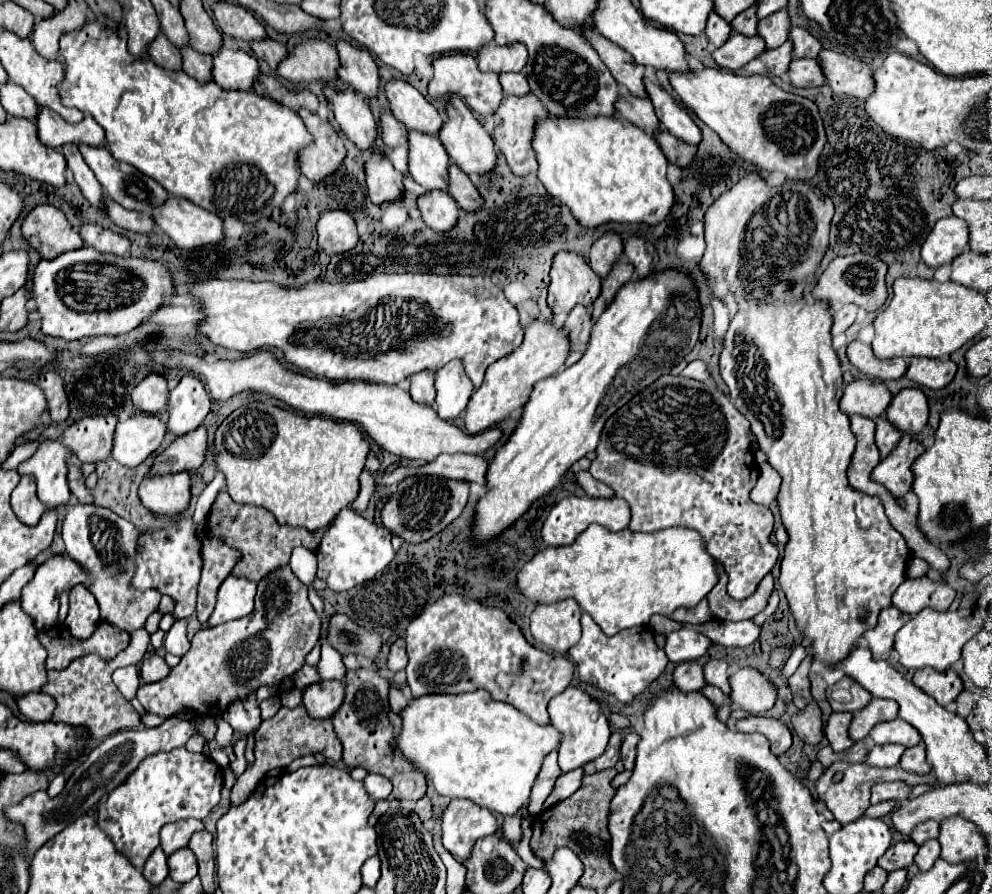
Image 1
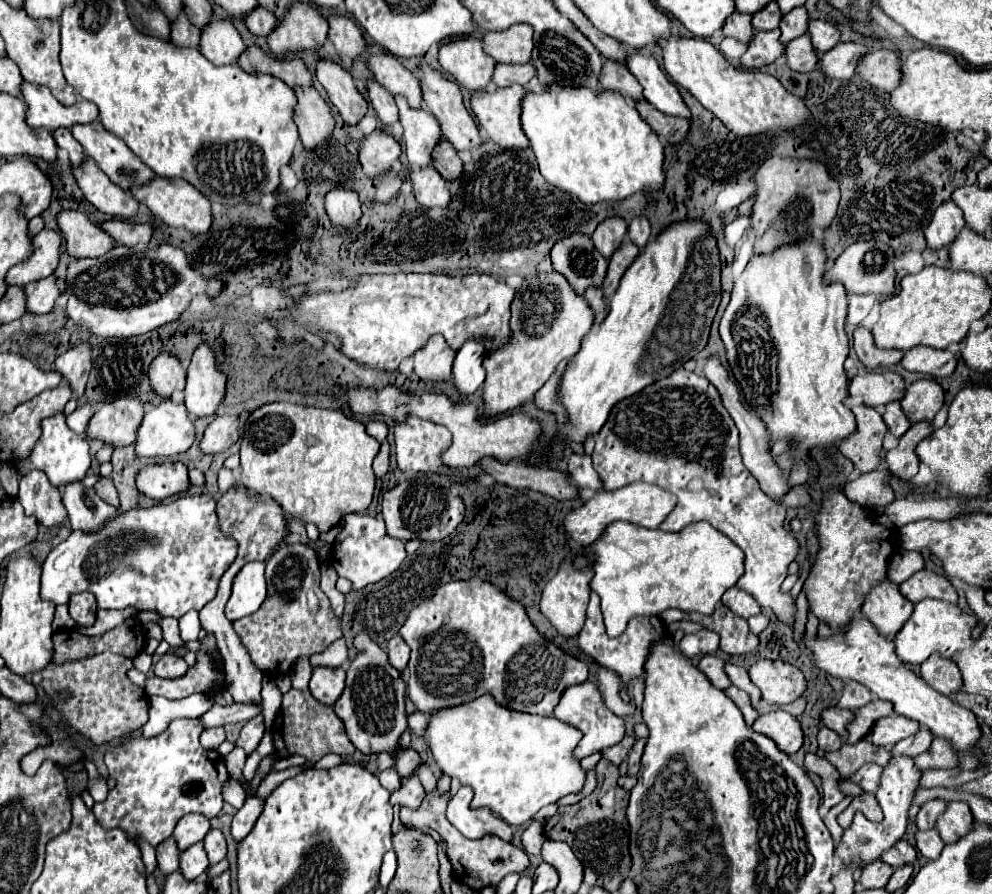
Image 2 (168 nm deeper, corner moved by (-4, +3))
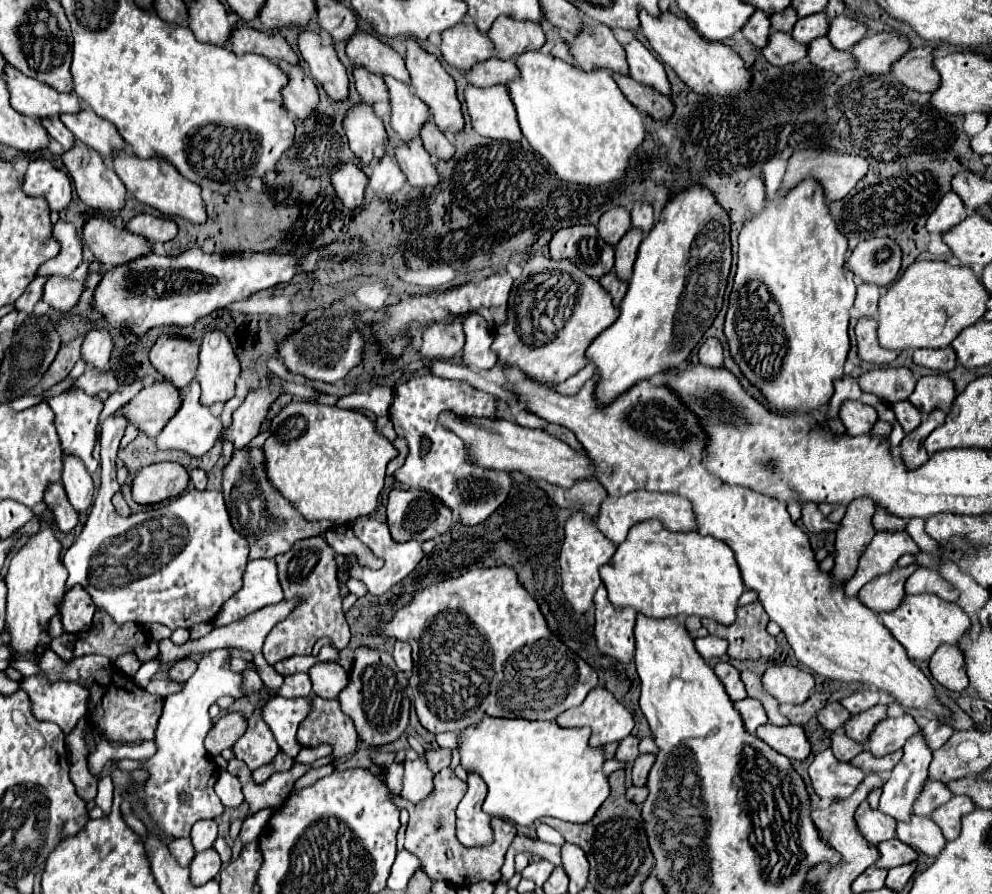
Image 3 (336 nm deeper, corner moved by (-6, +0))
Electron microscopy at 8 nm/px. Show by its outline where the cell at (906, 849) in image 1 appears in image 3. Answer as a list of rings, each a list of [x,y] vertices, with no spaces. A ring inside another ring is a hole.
[[[896,837],[880,843],[878,851],[880,851],[880,859],[876,861],[876,867],[882,867],[882,869],[892,869],[892,867],[904,865],[904,863],[912,863],[918,857],[918,853],[912,847],[908,847],[906,843],[902,843]]]

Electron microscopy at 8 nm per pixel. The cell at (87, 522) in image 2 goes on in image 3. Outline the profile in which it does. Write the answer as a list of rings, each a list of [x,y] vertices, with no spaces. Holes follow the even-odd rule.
[[[64,455],[62,485],[76,511],[86,511],[94,501],[94,483],[84,463],[74,455]]]

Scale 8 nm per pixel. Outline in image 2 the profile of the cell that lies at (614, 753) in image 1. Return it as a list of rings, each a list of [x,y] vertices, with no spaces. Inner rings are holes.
[[[624,736],[618,744],[614,744],[614,746],[606,748],[606,750],[602,750],[602,758],[606,758],[606,760],[610,760],[612,764],[620,766],[620,762],[628,756],[628,752],[630,752],[634,740],[636,740],[636,736]]]

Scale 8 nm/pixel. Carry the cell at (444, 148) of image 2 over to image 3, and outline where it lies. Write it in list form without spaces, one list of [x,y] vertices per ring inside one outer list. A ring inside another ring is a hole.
[[[432,121],[422,125],[420,139],[422,139],[426,151],[430,155],[434,155],[436,159],[450,159],[454,155],[454,145],[446,139],[446,135]]]

